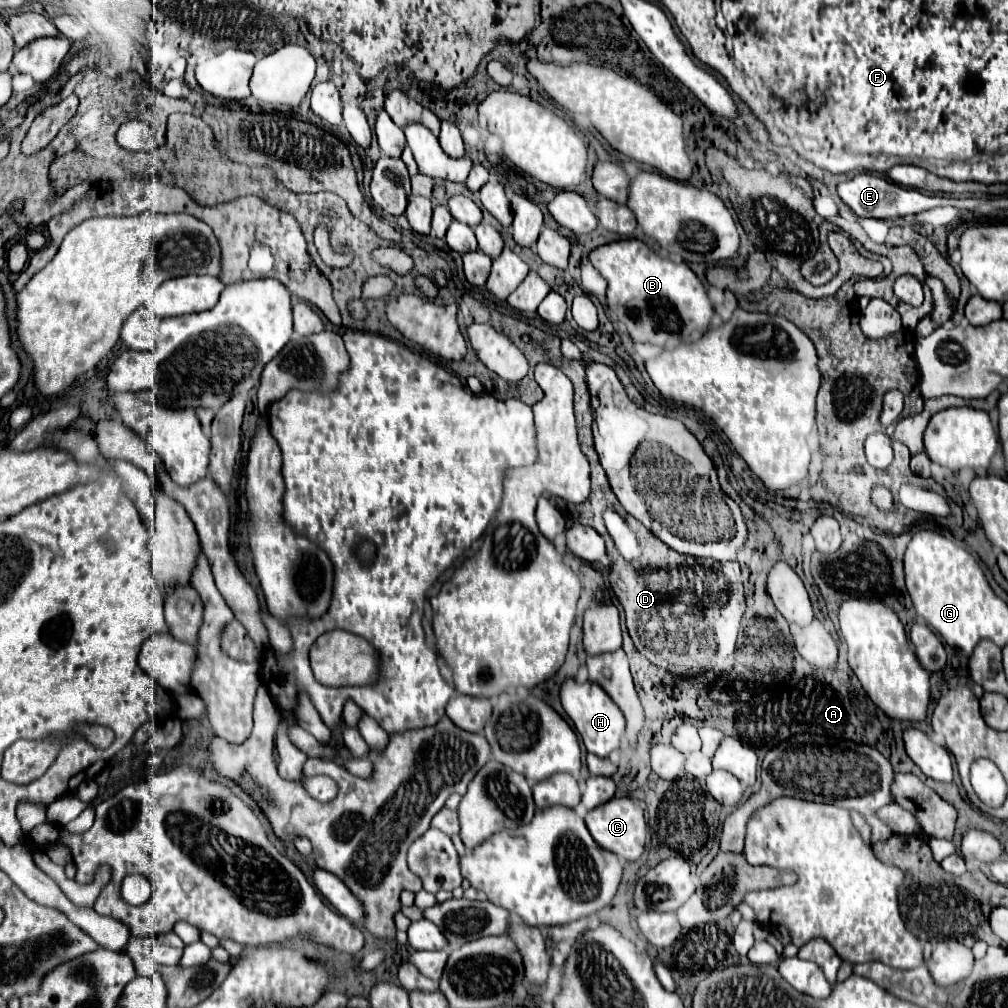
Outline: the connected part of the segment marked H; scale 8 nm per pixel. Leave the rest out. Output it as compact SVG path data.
M568 677L560 687L560 701L568 717L574 721L574 727L580 733L588 753L594 753L598 757L608 757L610 751L620 747L620 737L624 735L624 727L626 727L624 715L598 683L592 681L578 683L574 677Z

